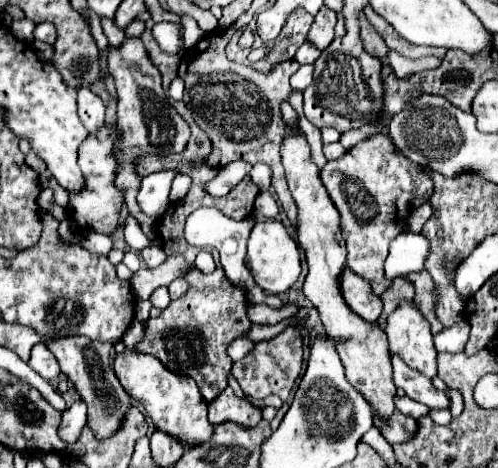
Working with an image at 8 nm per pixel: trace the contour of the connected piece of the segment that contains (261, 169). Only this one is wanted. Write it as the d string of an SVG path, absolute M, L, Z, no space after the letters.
M254 165L250 177L256 181L256 185L264 191L270 187L270 179L272 179L272 169L268 165Z

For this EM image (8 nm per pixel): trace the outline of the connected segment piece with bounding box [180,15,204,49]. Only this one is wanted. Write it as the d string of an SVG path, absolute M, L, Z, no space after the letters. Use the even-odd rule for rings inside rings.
M180 15L180 19L182 19L182 27L184 27L184 47L190 49L192 45L196 45L202 39L204 33L190 15Z

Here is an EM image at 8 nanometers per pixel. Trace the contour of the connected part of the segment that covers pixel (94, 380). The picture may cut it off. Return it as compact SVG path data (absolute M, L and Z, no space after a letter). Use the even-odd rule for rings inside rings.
M64 337L64 339L50 339L46 345L54 357L60 363L60 371L74 383L76 391L88 405L88 423L94 433L108 437L120 427L120 419L124 417L130 397L122 389L120 381L116 379L114 371L108 363L108 351L112 349L112 343L104 341L92 341L88 337Z

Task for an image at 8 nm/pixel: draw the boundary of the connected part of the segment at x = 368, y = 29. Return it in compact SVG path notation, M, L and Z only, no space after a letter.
M360 15L360 33L362 33L362 41L364 41L364 49L366 53L374 55L382 65L388 65L388 47L384 43L384 39L378 35L378 31L368 23L368 19L364 15Z

